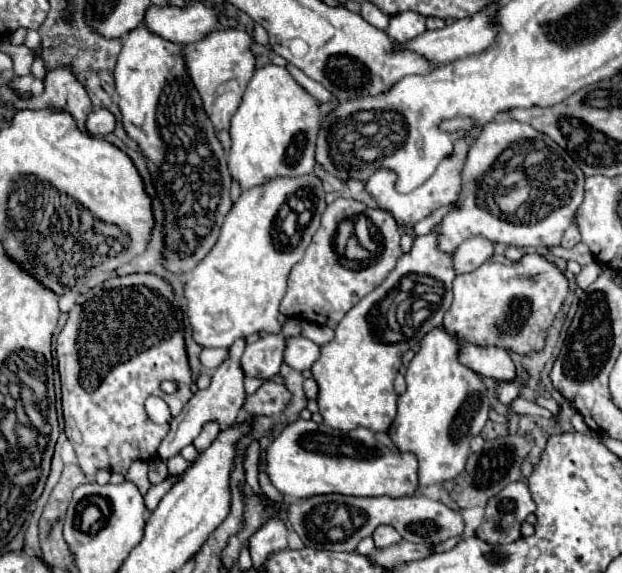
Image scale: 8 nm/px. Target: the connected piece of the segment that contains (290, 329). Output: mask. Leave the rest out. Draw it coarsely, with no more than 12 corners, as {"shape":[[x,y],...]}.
{"shape":[[286,319],[282,333],[250,341],[240,365],[248,377],[272,379],[282,365],[288,335],[300,325]]}

